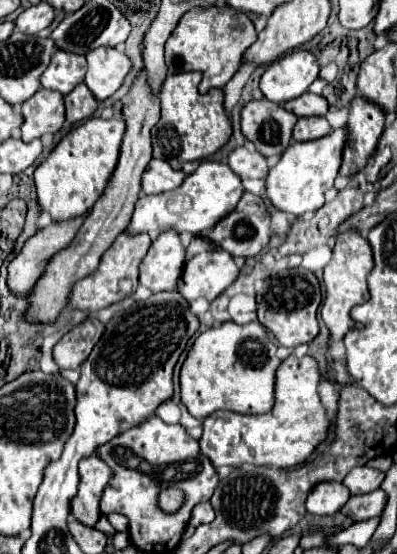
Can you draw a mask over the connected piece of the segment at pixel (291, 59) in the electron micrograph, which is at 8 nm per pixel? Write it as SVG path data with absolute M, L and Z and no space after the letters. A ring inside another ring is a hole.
M293 50L265 70L259 86L267 100L285 104L307 92L317 74L319 64L315 56L307 50Z

